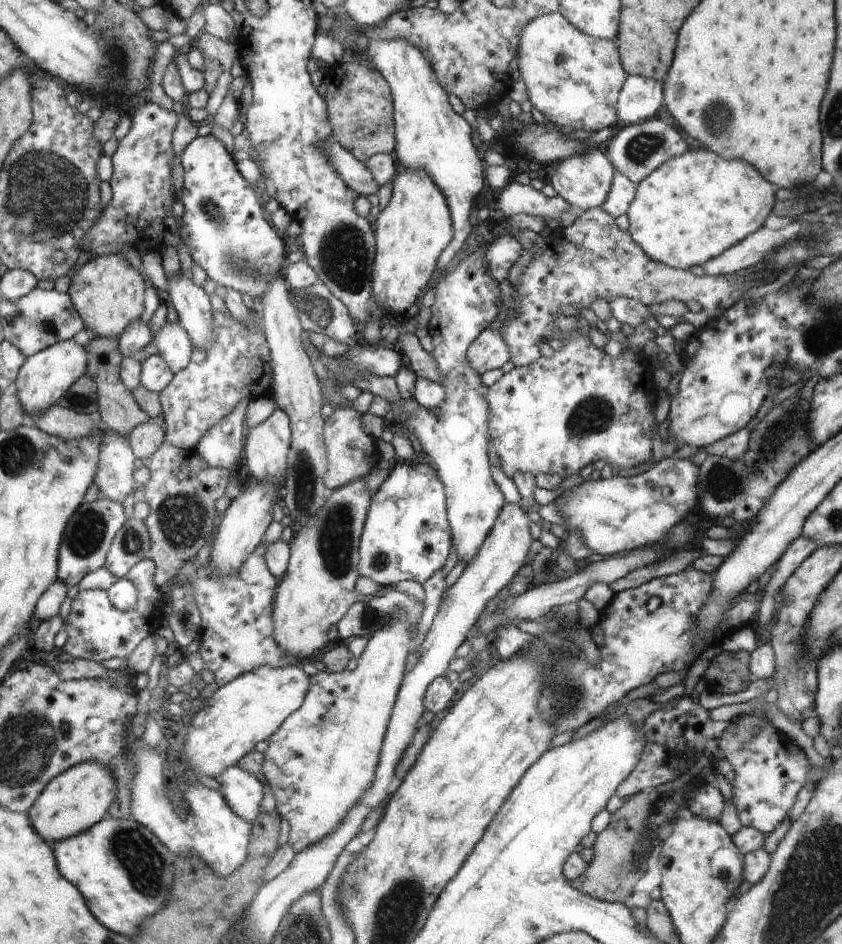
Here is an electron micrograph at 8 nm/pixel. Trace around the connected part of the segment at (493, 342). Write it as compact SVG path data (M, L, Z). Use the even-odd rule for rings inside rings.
M486 329L469 347L468 360L472 368L484 376L486 371L500 369L511 359L508 342L498 330Z

